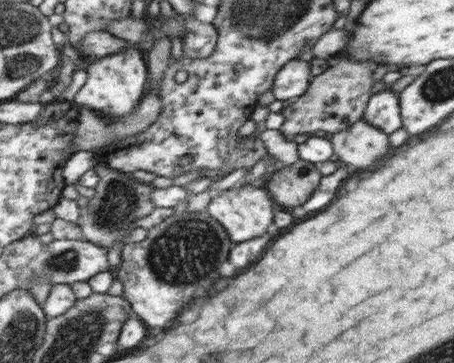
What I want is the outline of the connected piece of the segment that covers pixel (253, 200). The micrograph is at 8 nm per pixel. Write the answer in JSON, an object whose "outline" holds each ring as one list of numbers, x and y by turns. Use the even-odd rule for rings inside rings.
{"outline":[[250,184,232,186,219,196,211,197,204,210,224,227,231,242,243,242,263,236,267,232,267,226,271,224,271,218,275,218,273,204,265,189]]}

